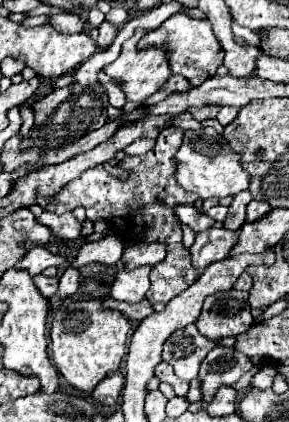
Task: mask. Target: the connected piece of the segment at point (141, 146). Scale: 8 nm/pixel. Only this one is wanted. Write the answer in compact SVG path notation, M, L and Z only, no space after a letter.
M141 138L134 141L128 147L125 148L124 152L127 155L142 155L153 149L156 141L148 138Z

